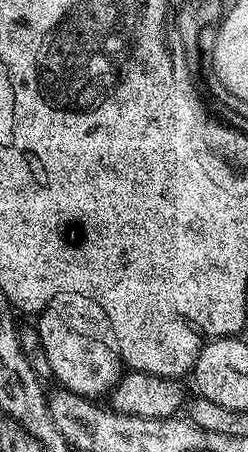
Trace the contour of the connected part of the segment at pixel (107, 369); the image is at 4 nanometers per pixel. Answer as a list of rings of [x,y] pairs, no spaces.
[[[52,314],[39,315],[40,321],[40,346],[44,349],[44,358],[52,369],[52,374],[57,378],[59,385],[65,390],[81,394],[89,400],[99,399],[99,394],[111,395],[116,388],[116,383],[122,377],[122,359],[115,349],[104,350],[104,346],[96,346],[96,342],[68,342],[60,339],[60,322],[52,318]]]

